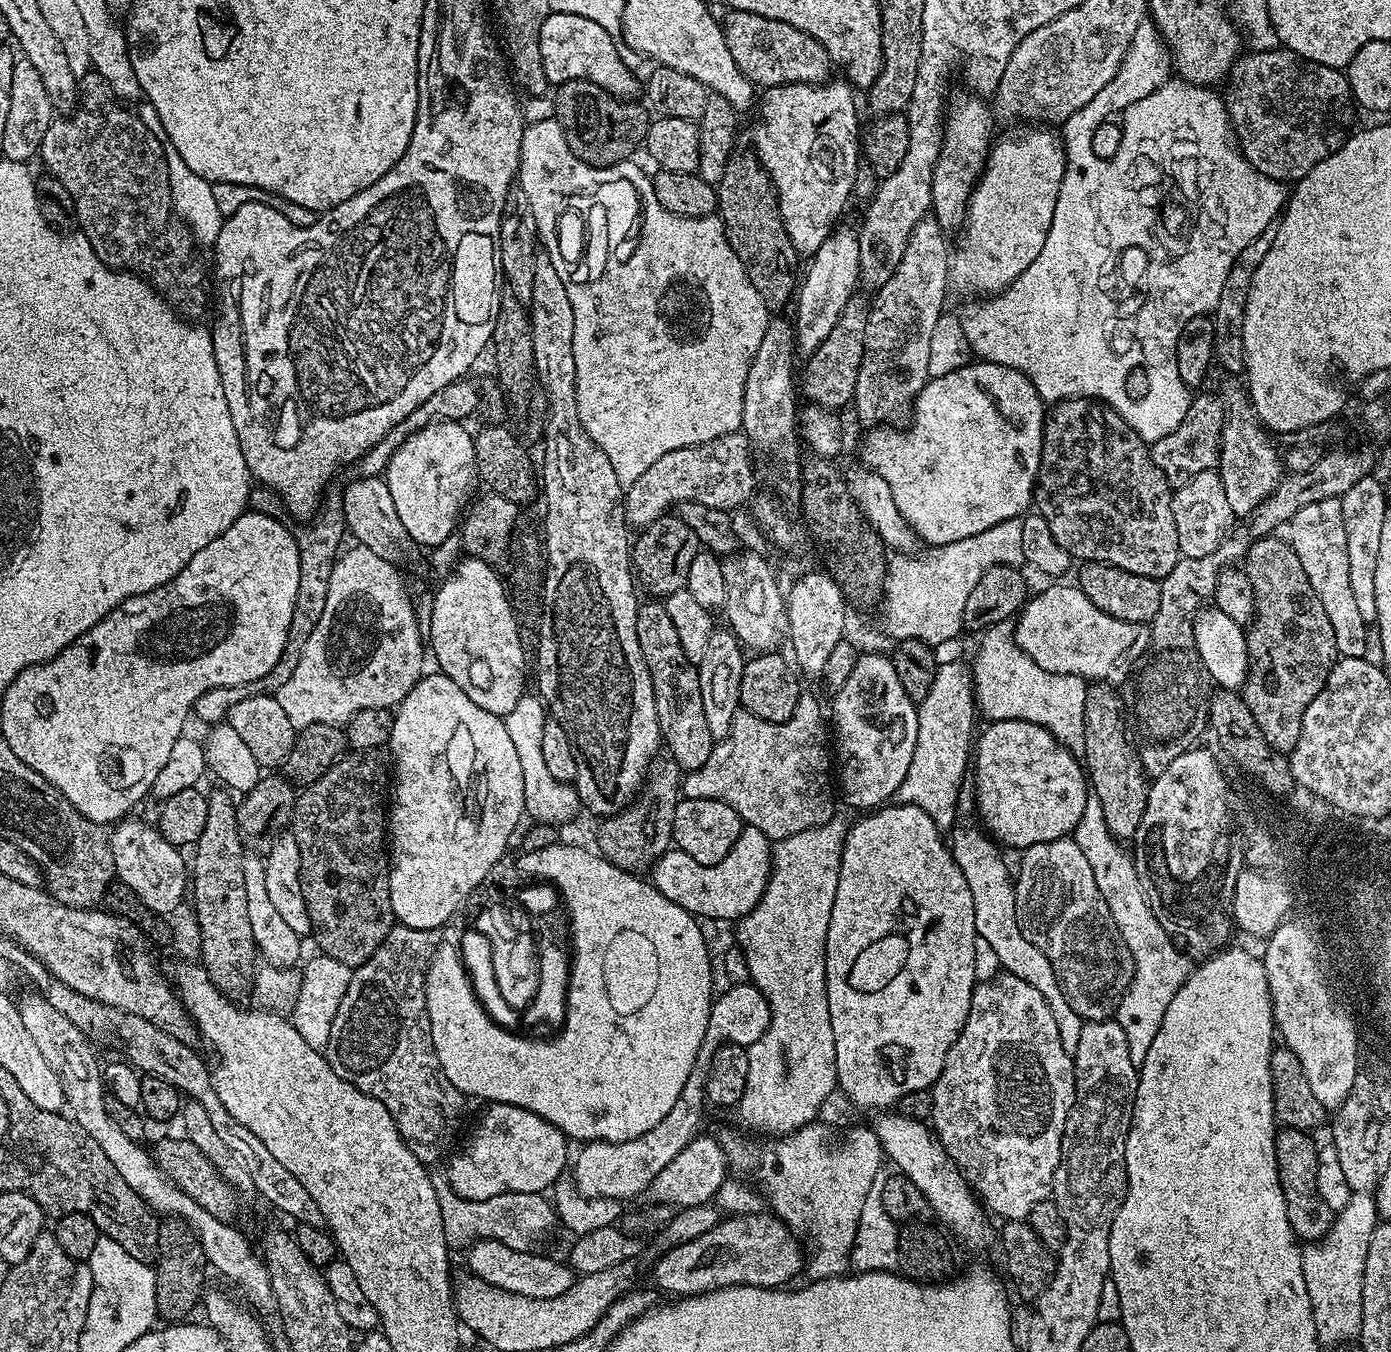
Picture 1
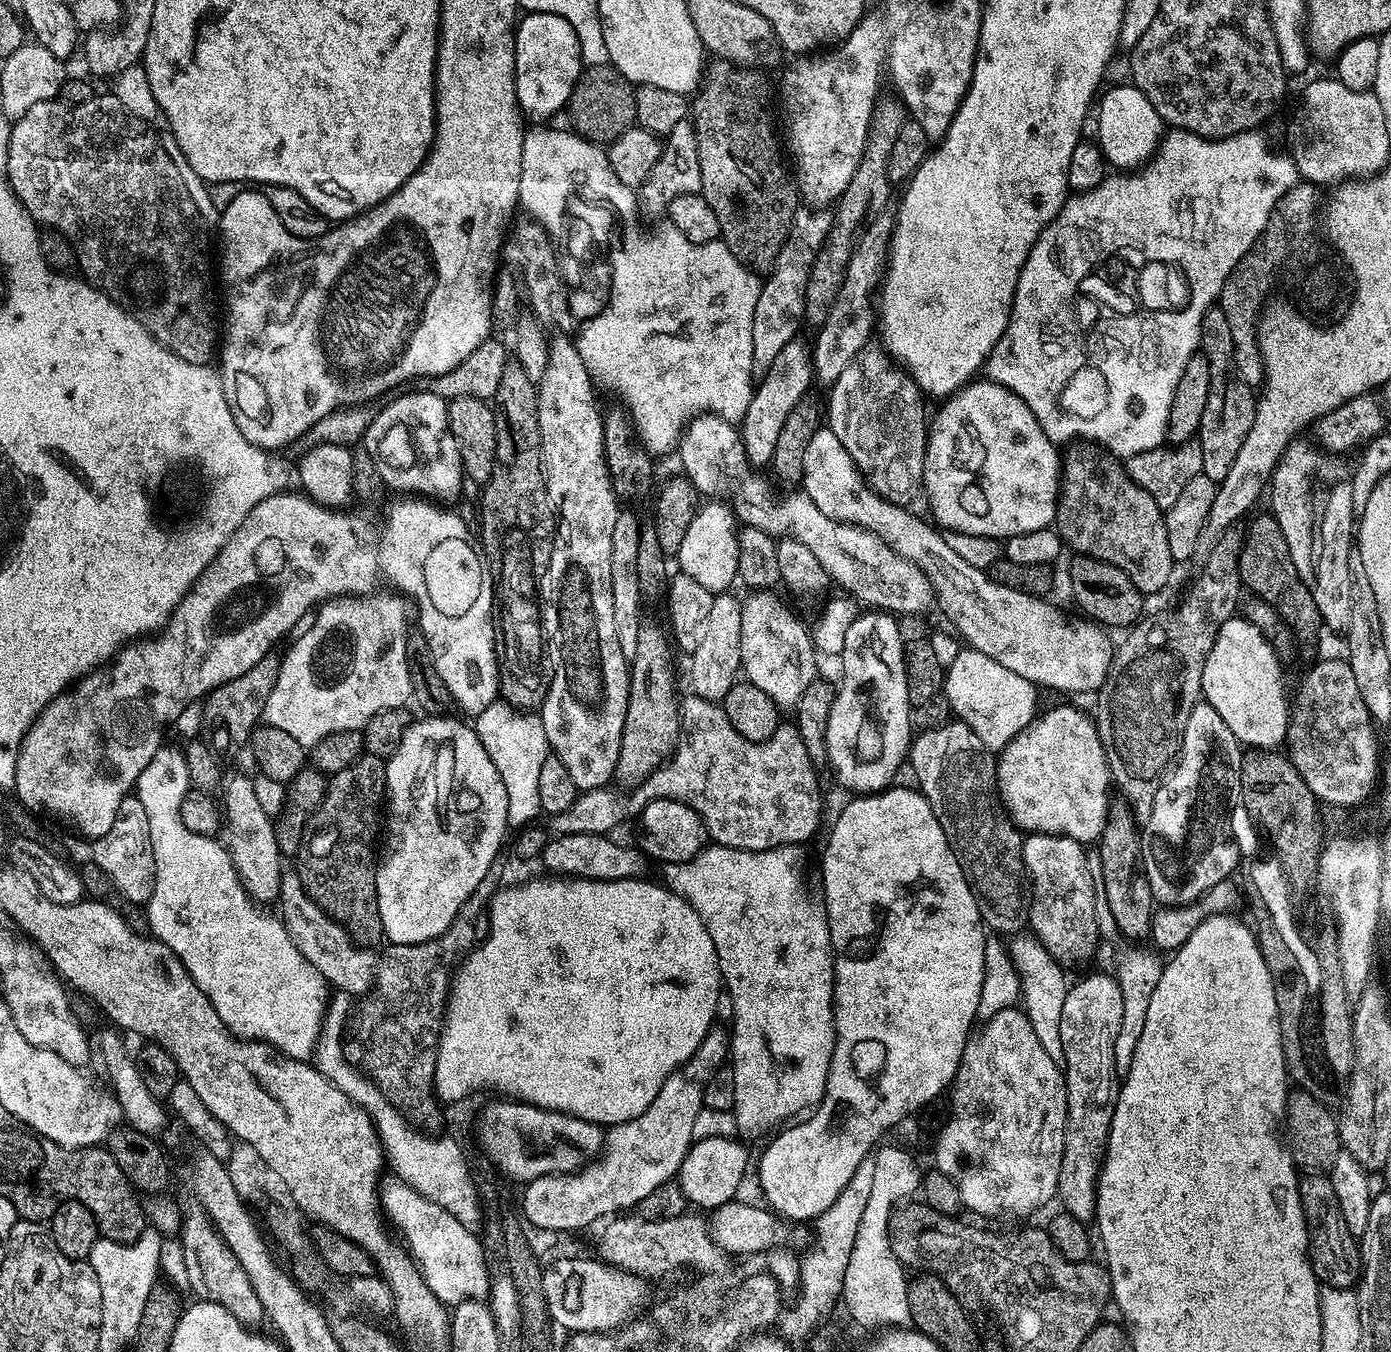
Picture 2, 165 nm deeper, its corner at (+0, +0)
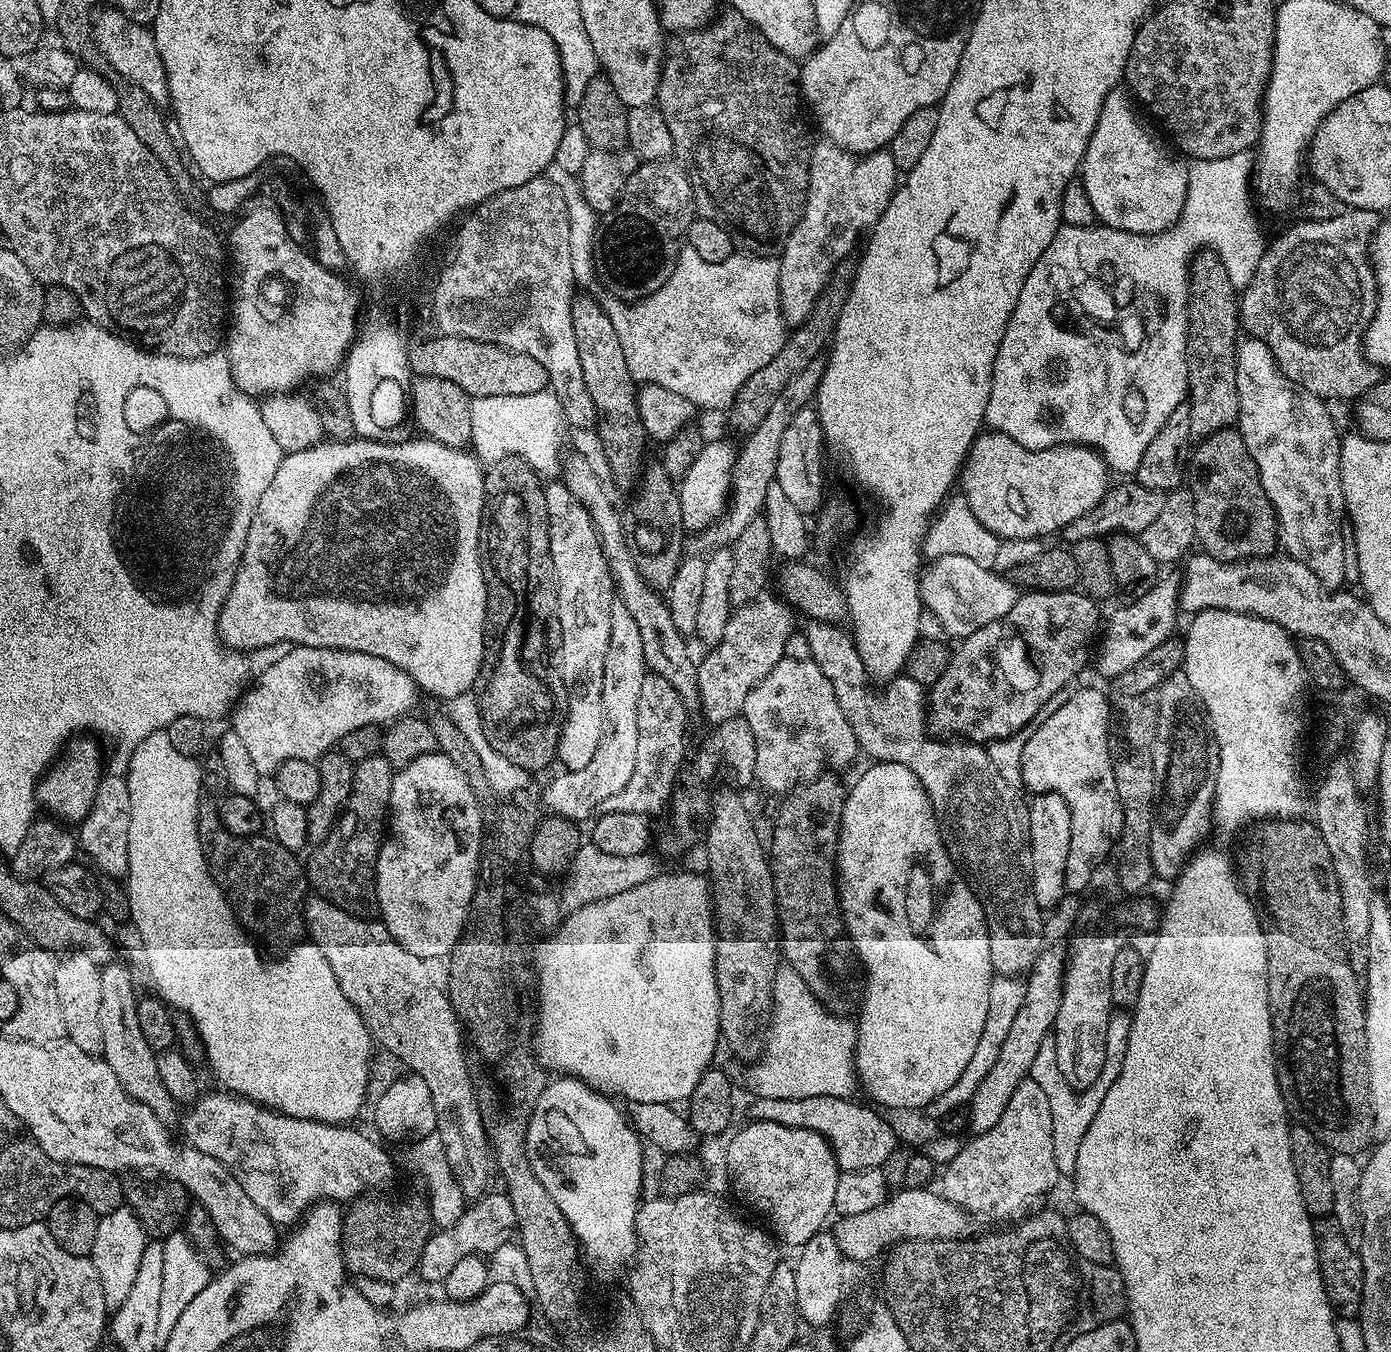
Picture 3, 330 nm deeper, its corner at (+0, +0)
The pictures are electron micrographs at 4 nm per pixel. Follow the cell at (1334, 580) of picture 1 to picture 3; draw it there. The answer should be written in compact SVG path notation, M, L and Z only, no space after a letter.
M1253 336L1241 339L1236 345L1236 381L1240 399L1238 431L1246 442L1246 450L1250 450L1250 458L1254 458L1258 466L1262 490L1266 490L1266 498L1270 498L1276 513L1278 540L1283 551L1293 560L1302 562L1306 570L1314 570L1318 582L1333 590L1343 589L1350 548L1346 543L1346 505L1340 477L1342 432L1336 429L1336 420L1328 413L1329 405L1290 382L1276 365L1266 344Z

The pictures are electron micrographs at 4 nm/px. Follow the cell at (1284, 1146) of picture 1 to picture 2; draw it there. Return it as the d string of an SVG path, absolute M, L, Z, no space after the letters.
M1304 1174L1299 1177L1300 1201L1302 1214L1308 1227L1308 1259L1312 1262L1312 1269L1317 1280L1325 1288L1351 1288L1357 1287L1360 1279L1360 1246L1357 1237L1350 1234L1346 1226L1346 1218L1342 1218L1342 1209L1338 1207L1338 1197L1334 1194L1331 1179L1324 1174Z

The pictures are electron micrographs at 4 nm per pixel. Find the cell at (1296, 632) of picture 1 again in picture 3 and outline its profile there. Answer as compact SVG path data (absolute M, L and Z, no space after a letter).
M1235 427L1223 428L1220 432L1205 436L1195 445L1190 456L1190 484L1191 480L1196 544L1204 547L1201 548L1203 555L1233 564L1235 560L1270 556L1277 551L1276 513L1272 510L1270 498L1266 498L1266 490L1262 490L1258 466L1254 458L1250 458L1250 450L1246 450L1246 442Z

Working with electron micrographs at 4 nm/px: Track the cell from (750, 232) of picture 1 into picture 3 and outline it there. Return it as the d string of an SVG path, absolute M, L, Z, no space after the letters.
M724 10L713 19L711 24L704 28L699 28L693 32L678 32L667 37L664 46L664 58L660 65L660 85L656 91L655 103L660 109L662 118L666 118L666 126L670 126L670 138L672 139L672 150L677 161L682 162L682 167L688 173L688 181L692 187L692 203L694 205L694 212L697 217L709 220L710 222L718 222L718 226L722 226L731 236L737 245L740 244L745 253L755 254L758 256L775 257L777 253L784 247L784 243L790 238L790 234L794 230L794 226L800 221L800 216L804 213L804 203L808 197L808 183L810 182L810 158L812 157L812 146L814 143L813 137L808 137L808 124L804 121L804 112L806 113L805 105L802 103L802 93L800 91L800 70L801 65L793 60L791 56L782 54L782 50L778 50L773 44L767 40L765 36L760 33L759 28L754 27L746 18L742 18L742 14L733 12L731 10Z

